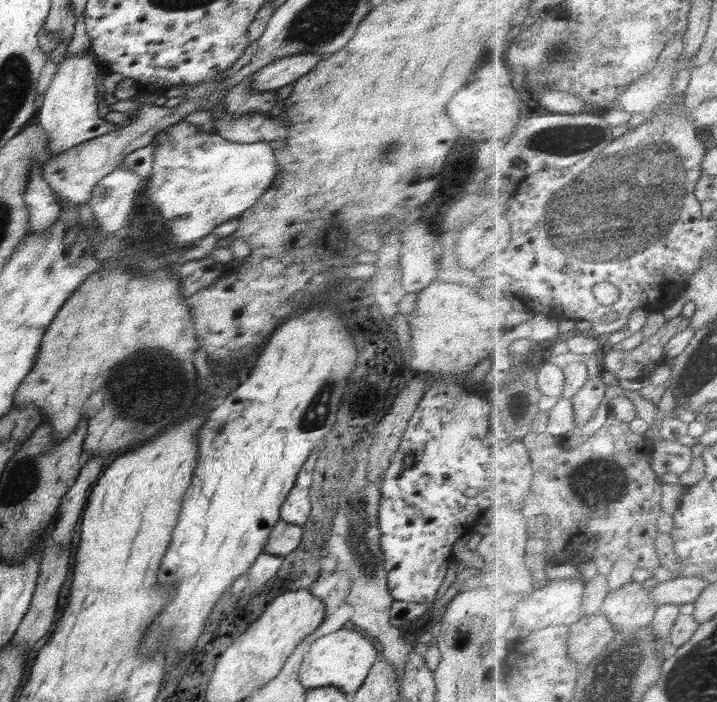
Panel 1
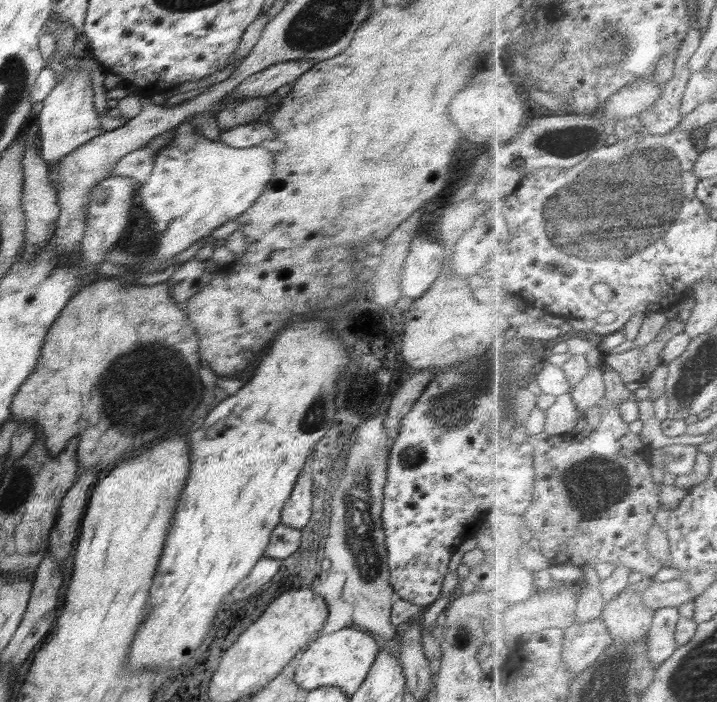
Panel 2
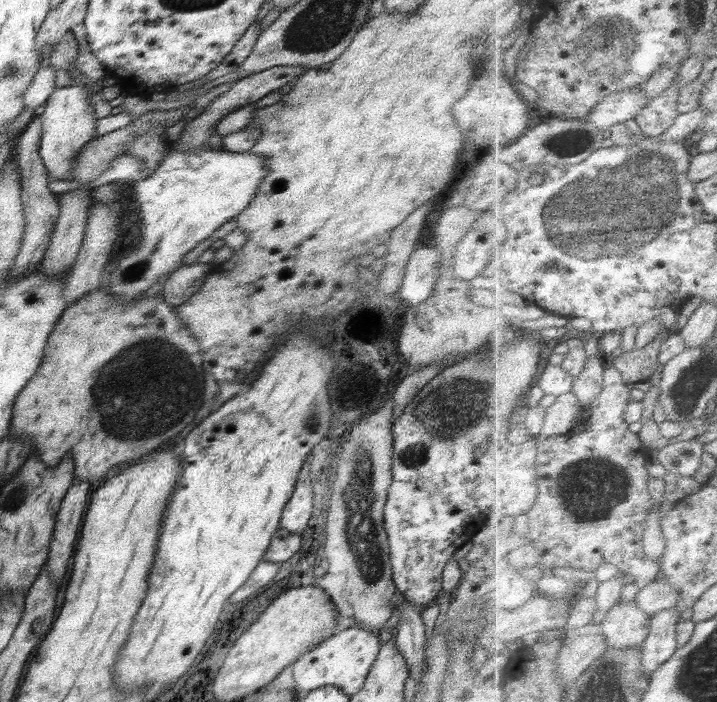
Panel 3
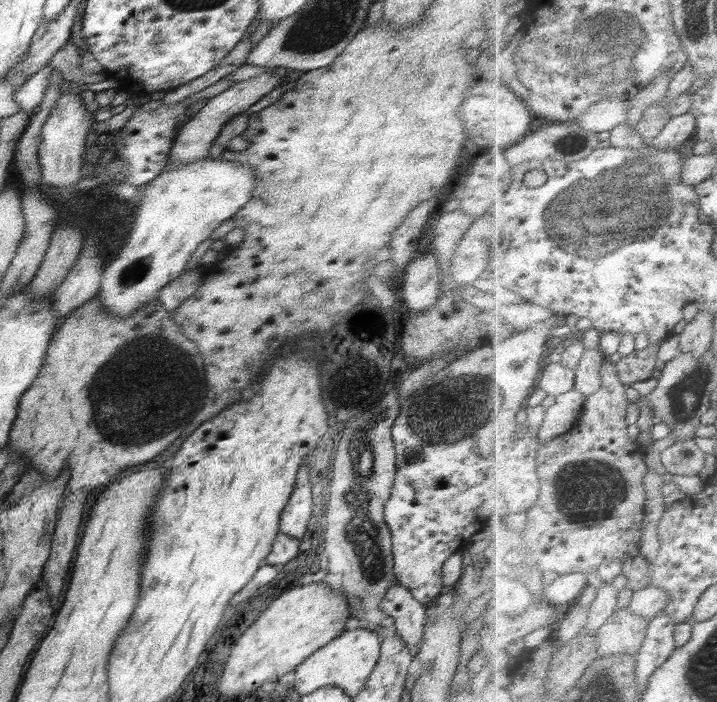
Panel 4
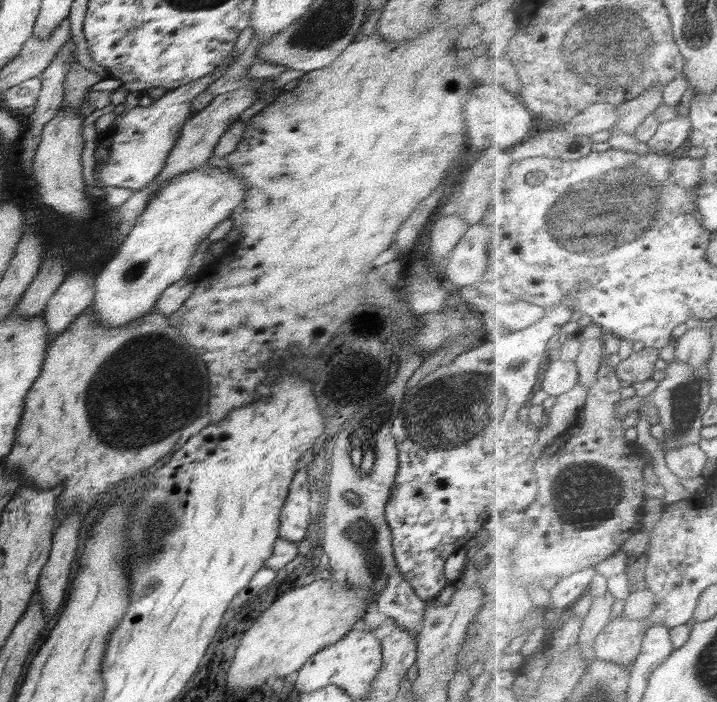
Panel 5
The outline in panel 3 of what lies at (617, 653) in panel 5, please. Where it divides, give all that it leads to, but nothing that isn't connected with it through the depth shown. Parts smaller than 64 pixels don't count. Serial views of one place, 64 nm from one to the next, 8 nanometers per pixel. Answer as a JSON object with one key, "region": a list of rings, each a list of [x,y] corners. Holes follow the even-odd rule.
{"region":[[[638,602],[618,604],[610,618],[606,618],[604,634],[608,636],[610,648],[636,648],[642,646],[652,632],[652,618],[640,610]]]}

